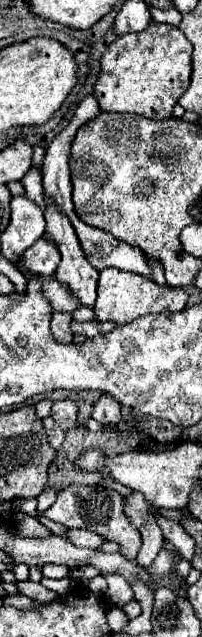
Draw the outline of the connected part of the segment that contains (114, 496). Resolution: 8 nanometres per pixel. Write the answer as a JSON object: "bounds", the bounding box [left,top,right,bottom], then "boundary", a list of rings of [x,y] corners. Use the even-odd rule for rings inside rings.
{"bounds":[43,485,141,561],"boundary":[[[71,485],[57,493],[57,501],[43,513],[47,519],[65,525],[67,529],[87,529],[93,531],[107,541],[115,541],[121,549],[119,553],[129,561],[135,561],[141,549],[141,535],[139,531],[127,521],[123,515],[123,497],[105,487],[87,487],[87,485]]]}

